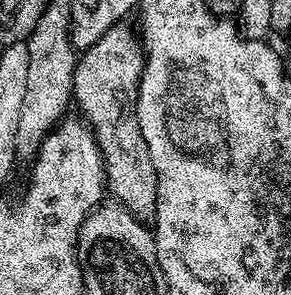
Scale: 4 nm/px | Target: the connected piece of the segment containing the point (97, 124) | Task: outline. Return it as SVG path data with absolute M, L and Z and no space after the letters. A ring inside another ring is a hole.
M128 24L110 28L98 44L77 57L72 96L75 109L81 110L83 121L96 135L96 143L104 157L104 176L111 197L137 220L148 224L156 216L156 173L136 115L145 56L141 39L133 27L132 30Z

